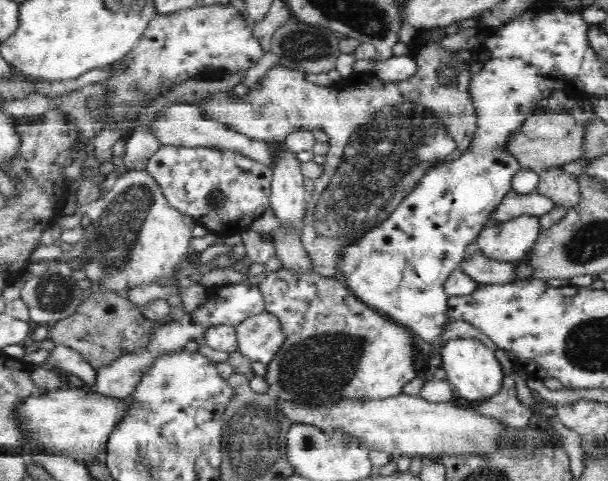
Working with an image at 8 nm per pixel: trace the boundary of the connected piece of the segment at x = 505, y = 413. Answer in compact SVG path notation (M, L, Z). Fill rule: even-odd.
M505 376L503 387L489 400L467 403L467 407L485 416L497 417L511 426L526 426L534 420L532 410L517 398L515 380L510 376Z

